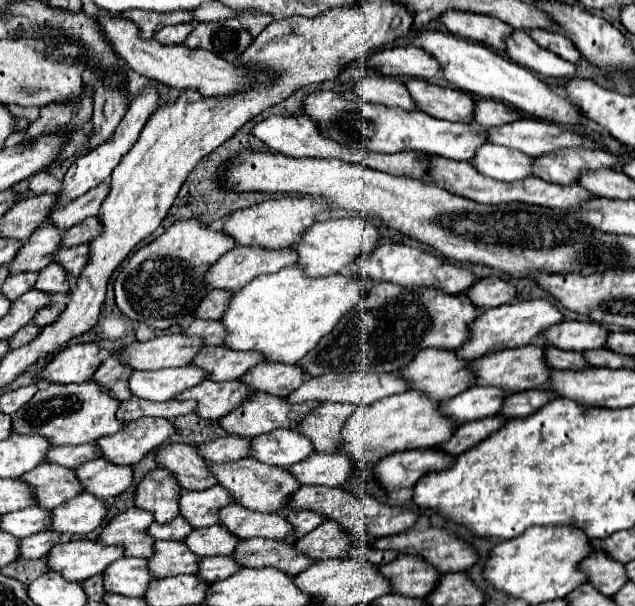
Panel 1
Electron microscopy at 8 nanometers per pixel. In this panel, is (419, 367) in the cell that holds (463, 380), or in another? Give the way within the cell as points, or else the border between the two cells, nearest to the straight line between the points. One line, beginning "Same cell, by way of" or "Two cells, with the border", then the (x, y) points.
Same cell, by way of (459, 378)

